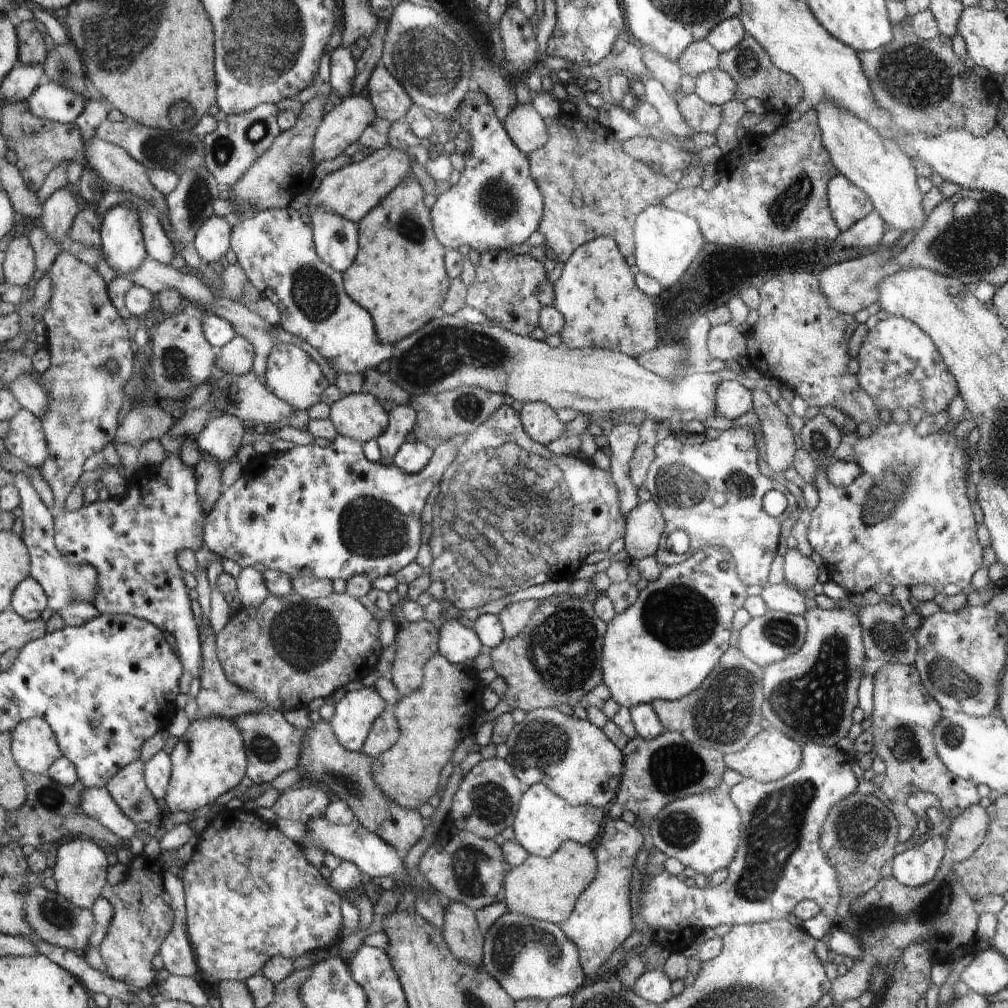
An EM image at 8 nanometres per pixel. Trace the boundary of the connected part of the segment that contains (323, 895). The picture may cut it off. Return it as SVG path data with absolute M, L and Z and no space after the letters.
M235 809L230 812L220 810L201 824L199 828L200 841L192 858L184 865L181 881L185 892L185 909L187 912L185 930L192 948L196 950L197 968L207 976L214 978L214 982L221 982L224 979L242 982L260 972L264 964L273 956L282 955L293 962L298 956L316 952L320 948L330 948L336 942L340 944L340 930L342 930L340 896L320 876L320 872L312 864L308 864L298 842L290 840L285 833L281 830L274 830L274 828L276 826L272 826L272 822L268 824L268 822L264 822L262 817L250 814L250 811L243 811L242 809Z

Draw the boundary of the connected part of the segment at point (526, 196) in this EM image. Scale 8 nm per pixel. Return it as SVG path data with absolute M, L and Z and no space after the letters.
M478 86L468 92L460 111L451 120L458 122L461 130L470 134L470 148L464 154L465 166L458 182L438 195L430 209L437 239L444 248L457 250L464 245L480 254L493 249L510 250L514 244L522 244L538 228L543 217L542 193L530 174L529 157L514 144L505 125L498 120L492 101Z

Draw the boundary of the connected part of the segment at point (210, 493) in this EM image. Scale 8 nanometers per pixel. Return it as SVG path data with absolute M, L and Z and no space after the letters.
M206 456L196 464L196 494L200 502L205 505L206 512L209 513L224 493L222 482L220 482L221 463L216 462Z

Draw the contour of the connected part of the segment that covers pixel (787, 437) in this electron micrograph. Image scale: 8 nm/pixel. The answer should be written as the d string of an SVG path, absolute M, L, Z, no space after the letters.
M761 387L753 392L753 409L760 419L762 438L766 444L762 460L768 463L772 474L784 474L793 466L793 458L798 452L788 418Z

